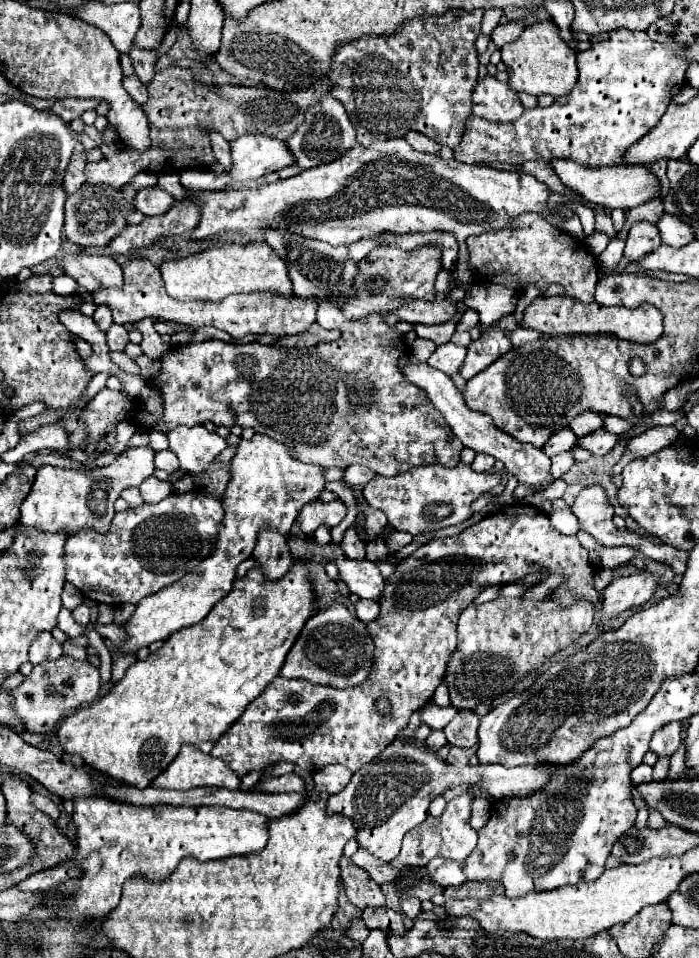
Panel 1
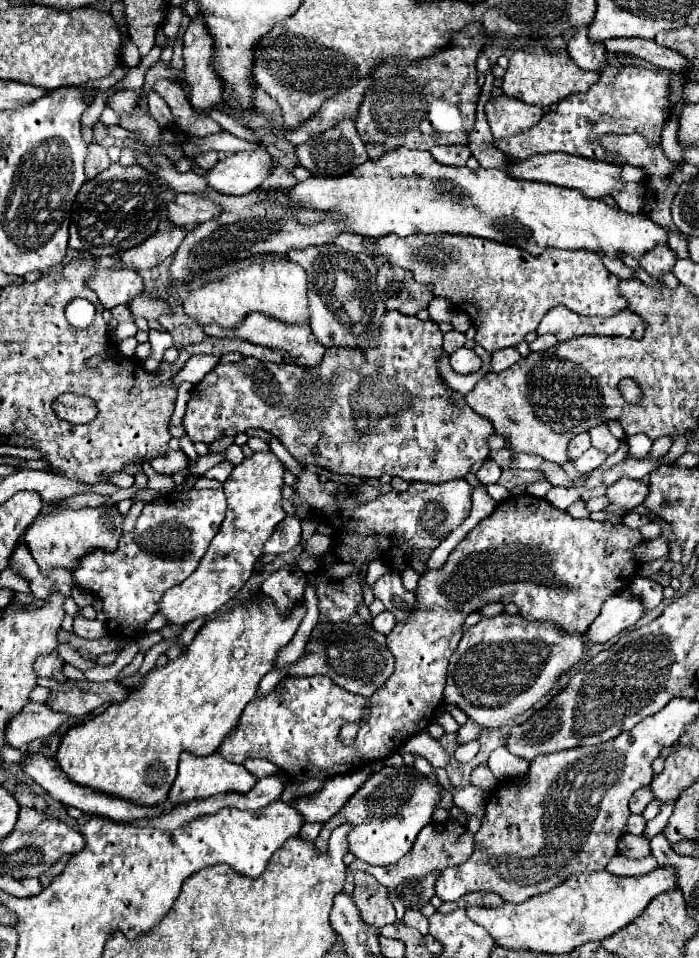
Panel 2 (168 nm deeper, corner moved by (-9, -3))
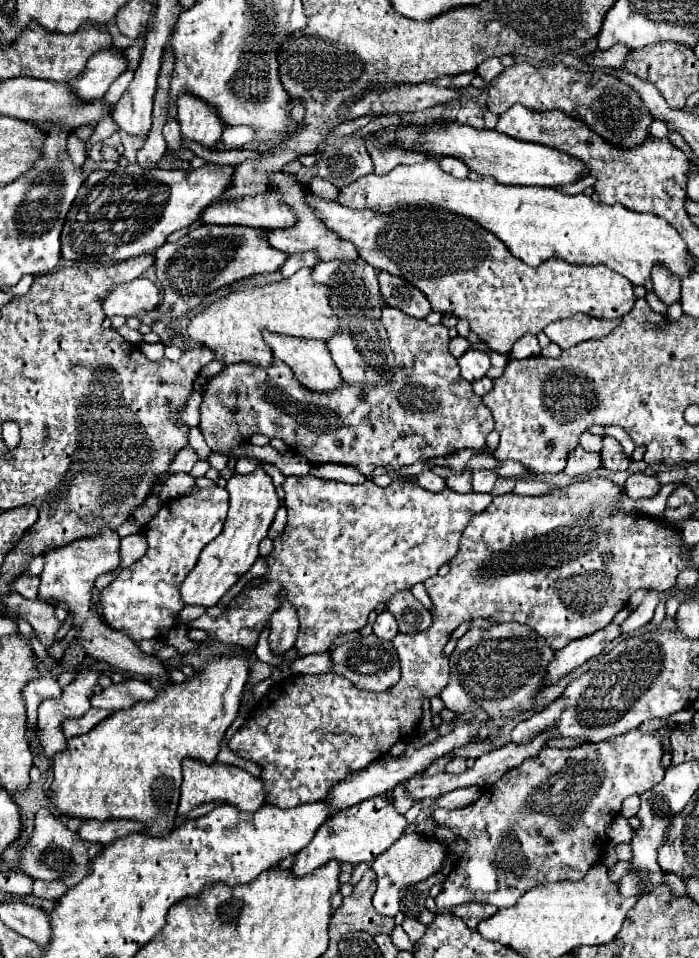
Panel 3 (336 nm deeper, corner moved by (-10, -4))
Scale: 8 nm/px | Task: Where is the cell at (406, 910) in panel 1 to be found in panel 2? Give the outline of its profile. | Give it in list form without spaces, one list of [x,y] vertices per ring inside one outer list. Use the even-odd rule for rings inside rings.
[[[407,909],[405,915],[403,915],[403,923],[405,923],[407,927],[417,929],[421,935],[427,935],[427,919],[421,915],[421,911]]]

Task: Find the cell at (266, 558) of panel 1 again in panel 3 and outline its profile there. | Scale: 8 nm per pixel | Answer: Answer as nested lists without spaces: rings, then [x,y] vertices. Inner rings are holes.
[[[284,596],[278,598],[280,606],[270,618],[270,646],[274,654],[284,654],[286,650],[292,648],[292,644],[298,638],[300,632],[300,620],[298,620],[298,610],[296,606],[286,600]]]

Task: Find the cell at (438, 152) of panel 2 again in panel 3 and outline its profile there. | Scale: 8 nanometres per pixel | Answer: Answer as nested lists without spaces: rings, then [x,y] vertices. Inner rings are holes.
[[[444,156],[444,158],[440,158],[440,166],[442,166],[448,174],[452,174],[452,176],[456,176],[456,178],[466,178],[466,176],[468,176],[468,166],[464,166],[464,162],[460,162],[460,158]]]

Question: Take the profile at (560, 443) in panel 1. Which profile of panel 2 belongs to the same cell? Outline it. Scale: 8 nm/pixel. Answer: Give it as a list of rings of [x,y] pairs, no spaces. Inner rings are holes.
[[[579,433],[577,437],[571,439],[569,443],[569,459],[577,459],[579,455],[583,455],[587,449],[591,447],[591,441],[589,441],[589,433]]]

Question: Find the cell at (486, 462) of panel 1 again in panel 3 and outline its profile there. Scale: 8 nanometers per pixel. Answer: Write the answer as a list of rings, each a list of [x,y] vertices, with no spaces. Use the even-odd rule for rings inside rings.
[[[476,470],[472,478],[472,488],[474,492],[492,492],[494,484],[498,480],[498,474],[492,470]]]

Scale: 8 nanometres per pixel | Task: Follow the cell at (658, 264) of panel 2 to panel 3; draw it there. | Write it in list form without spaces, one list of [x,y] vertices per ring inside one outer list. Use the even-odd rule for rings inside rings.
[[[658,264],[656,268],[652,268],[652,282],[654,282],[654,292],[656,296],[666,302],[672,304],[676,300],[680,300],[680,278],[668,268],[664,268],[662,264]]]

